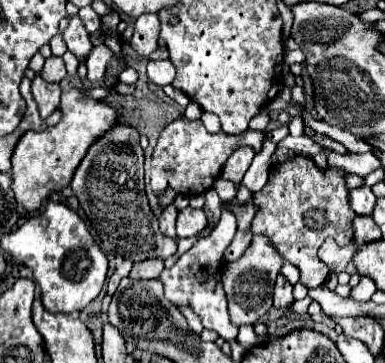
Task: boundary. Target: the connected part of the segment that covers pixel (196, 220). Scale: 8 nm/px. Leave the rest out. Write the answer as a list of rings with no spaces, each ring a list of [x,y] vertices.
[[[183,208],[177,216],[177,238],[191,238],[197,236],[207,226],[207,216],[203,210]]]

